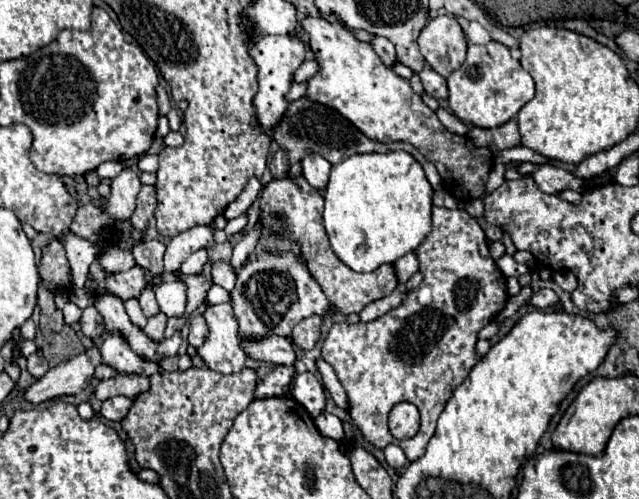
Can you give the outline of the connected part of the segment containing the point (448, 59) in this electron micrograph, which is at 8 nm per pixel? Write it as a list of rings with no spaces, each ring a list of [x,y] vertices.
[[[437,16],[421,30],[419,48],[429,66],[447,78],[465,62],[467,40],[455,18]]]

